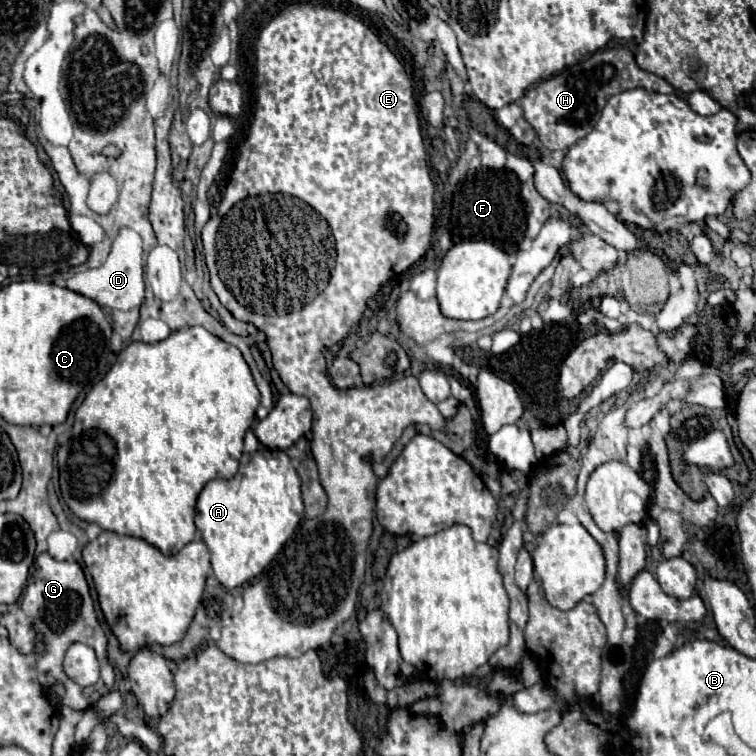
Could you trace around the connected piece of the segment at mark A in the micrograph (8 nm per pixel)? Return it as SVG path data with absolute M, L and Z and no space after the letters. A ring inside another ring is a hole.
M257 450L241 456L239 472L231 480L211 480L197 498L195 526L211 552L217 580L233 590L269 570L269 562L303 520L301 480L283 450Z

